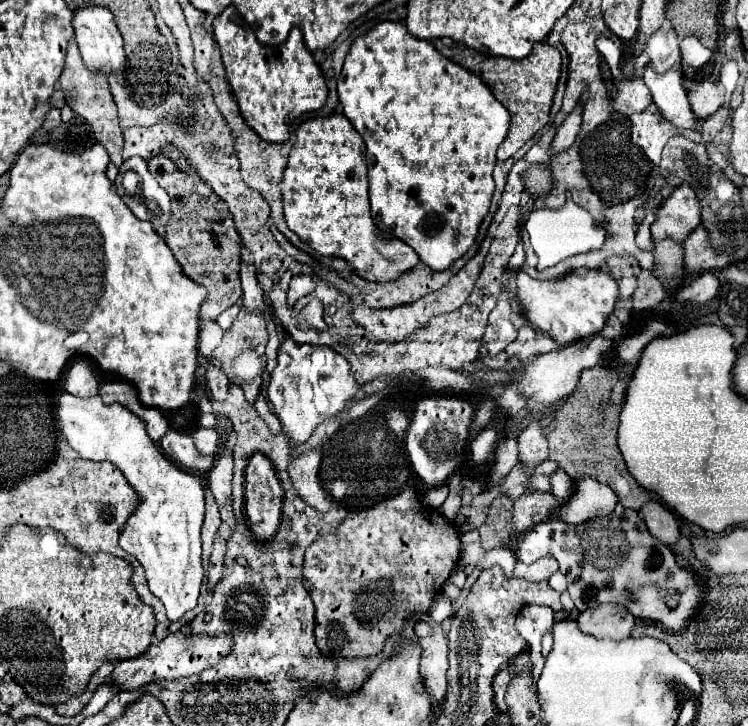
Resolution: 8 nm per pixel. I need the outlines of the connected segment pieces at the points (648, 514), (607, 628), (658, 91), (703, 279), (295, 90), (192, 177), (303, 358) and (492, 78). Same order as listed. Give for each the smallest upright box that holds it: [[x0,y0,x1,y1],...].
[[642,501,680,547],[576,603,634,639],[644,65,700,129],[676,273,720,303],[214,5,326,141],[148,155,242,319],[268,335,358,447],[434,37,562,161]]

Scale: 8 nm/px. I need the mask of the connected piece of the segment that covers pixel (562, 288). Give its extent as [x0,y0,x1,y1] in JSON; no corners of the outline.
[516,271,618,345]

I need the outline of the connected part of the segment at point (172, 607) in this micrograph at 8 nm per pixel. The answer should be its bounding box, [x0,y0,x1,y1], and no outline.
[58,391,204,621]

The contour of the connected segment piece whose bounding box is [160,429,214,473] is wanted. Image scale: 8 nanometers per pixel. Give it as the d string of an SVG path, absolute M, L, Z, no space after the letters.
M170 429L164 435L164 439L160 441L160 445L162 445L164 453L172 461L176 461L176 463L180 463L180 465L184 465L188 469L194 469L196 473L206 473L212 467L212 463L214 463L214 455L208 455L206 457L206 455L202 455L196 449L192 435L178 433L178 431Z

